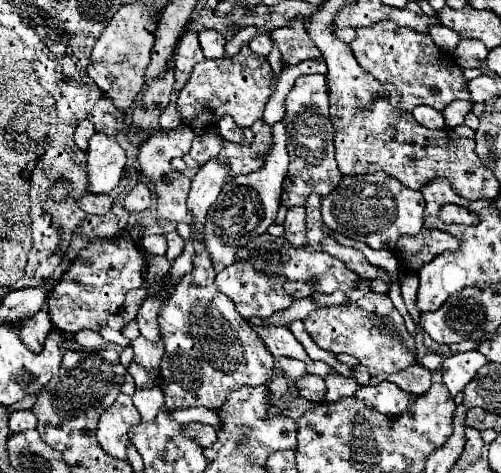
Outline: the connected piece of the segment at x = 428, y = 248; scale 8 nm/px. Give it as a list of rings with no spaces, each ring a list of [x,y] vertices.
[[[423,227],[419,235],[403,235],[395,245],[395,257],[401,273],[417,275],[419,269],[429,263],[435,255],[445,251],[457,251],[459,239],[439,229]]]

